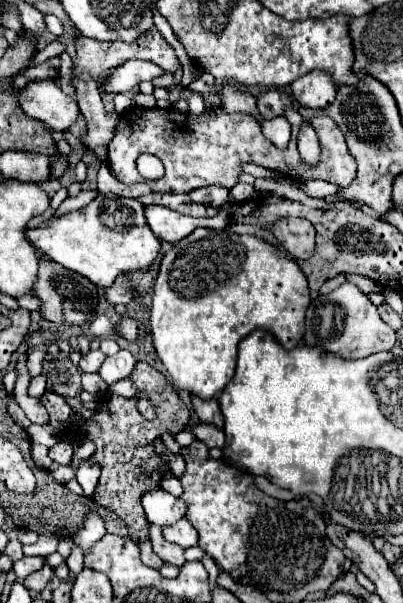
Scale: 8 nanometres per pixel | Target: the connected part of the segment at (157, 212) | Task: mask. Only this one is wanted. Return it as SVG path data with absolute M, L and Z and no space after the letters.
M148 205L144 213L154 235L168 243L178 243L180 239L188 237L196 227L202 227L200 219L176 213L162 205Z

